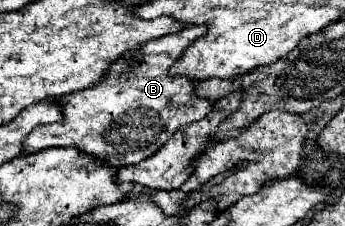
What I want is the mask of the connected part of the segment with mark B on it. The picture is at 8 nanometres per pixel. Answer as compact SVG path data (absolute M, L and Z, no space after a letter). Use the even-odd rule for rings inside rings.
M206 24L188 26L176 34L148 42L140 48L140 64L130 72L126 72L126 64L132 58L126 54L126 60L116 62L102 84L60 98L64 112L62 124L34 128L24 142L24 152L30 154L50 146L80 146L82 152L114 162L114 166L130 166L150 158L178 128L202 120L214 110L214 102L196 94L192 78L170 74L172 64L184 54L190 42L202 38L206 32Z

